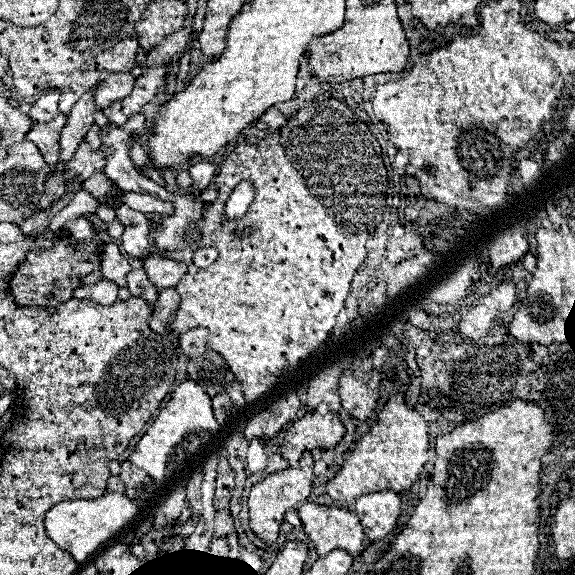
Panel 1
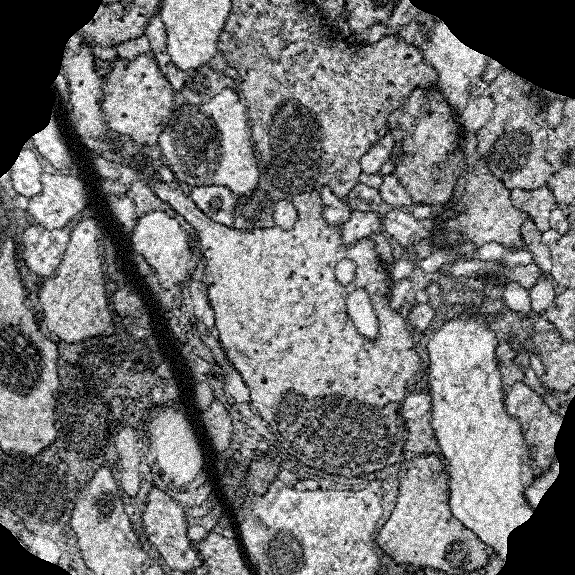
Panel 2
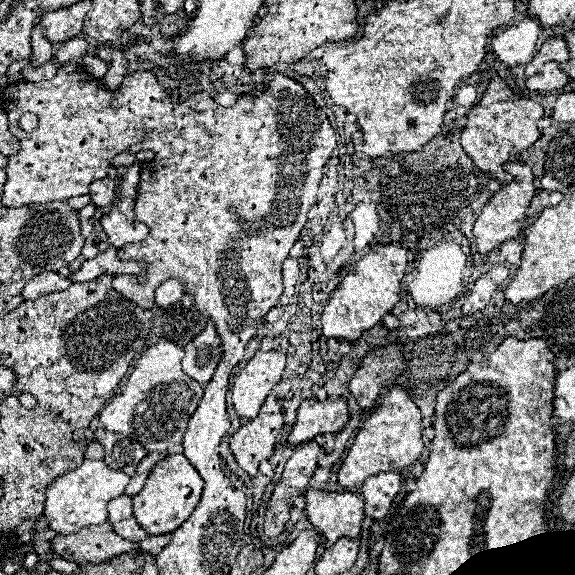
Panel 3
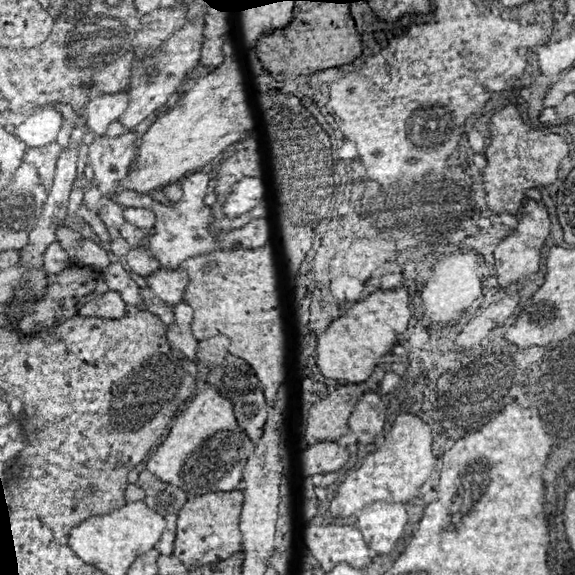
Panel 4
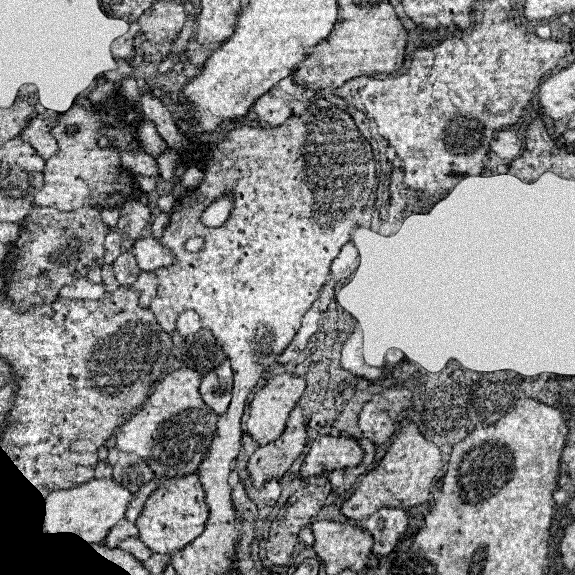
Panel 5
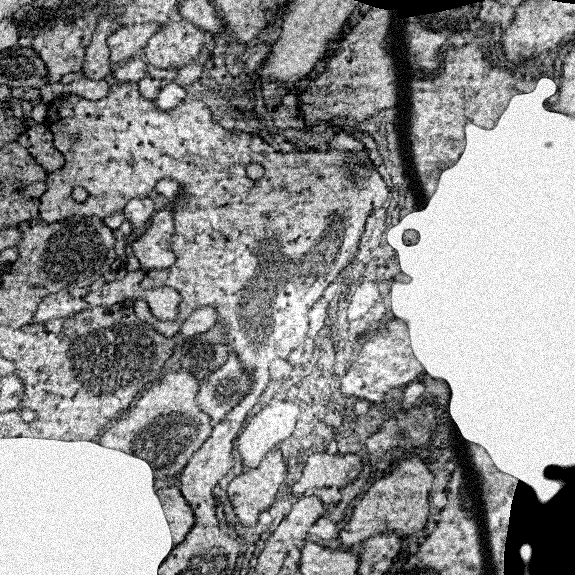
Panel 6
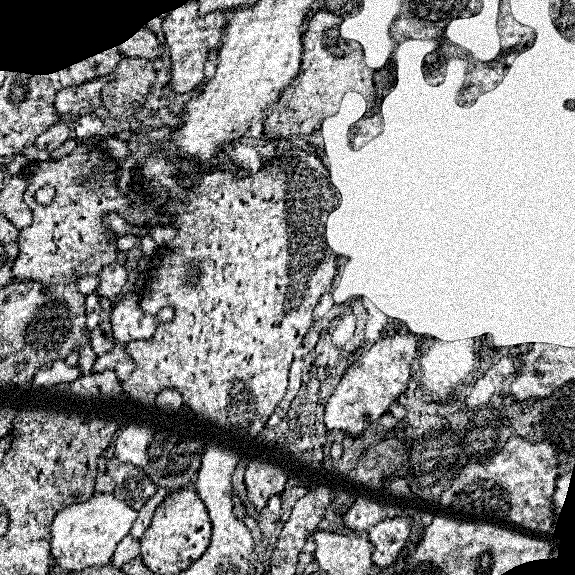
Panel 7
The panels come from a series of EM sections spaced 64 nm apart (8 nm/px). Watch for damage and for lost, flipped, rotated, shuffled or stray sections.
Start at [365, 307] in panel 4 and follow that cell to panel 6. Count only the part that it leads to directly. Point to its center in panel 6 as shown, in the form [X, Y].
[396, 357]

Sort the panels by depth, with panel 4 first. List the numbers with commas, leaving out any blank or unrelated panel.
4, 1, 2, 5, 7, 3, 6

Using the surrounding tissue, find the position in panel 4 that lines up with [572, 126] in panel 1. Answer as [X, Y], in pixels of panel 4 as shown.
[527, 96]

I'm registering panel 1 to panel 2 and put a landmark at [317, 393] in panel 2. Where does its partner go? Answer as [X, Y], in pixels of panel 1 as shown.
[317, 206]

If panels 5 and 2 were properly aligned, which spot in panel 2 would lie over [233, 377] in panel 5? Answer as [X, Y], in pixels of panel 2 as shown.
[216, 225]

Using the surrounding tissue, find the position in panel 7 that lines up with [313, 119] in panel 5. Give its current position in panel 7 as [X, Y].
[285, 163]

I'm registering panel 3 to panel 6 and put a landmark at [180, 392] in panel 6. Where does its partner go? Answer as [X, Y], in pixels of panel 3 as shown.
[167, 359]

